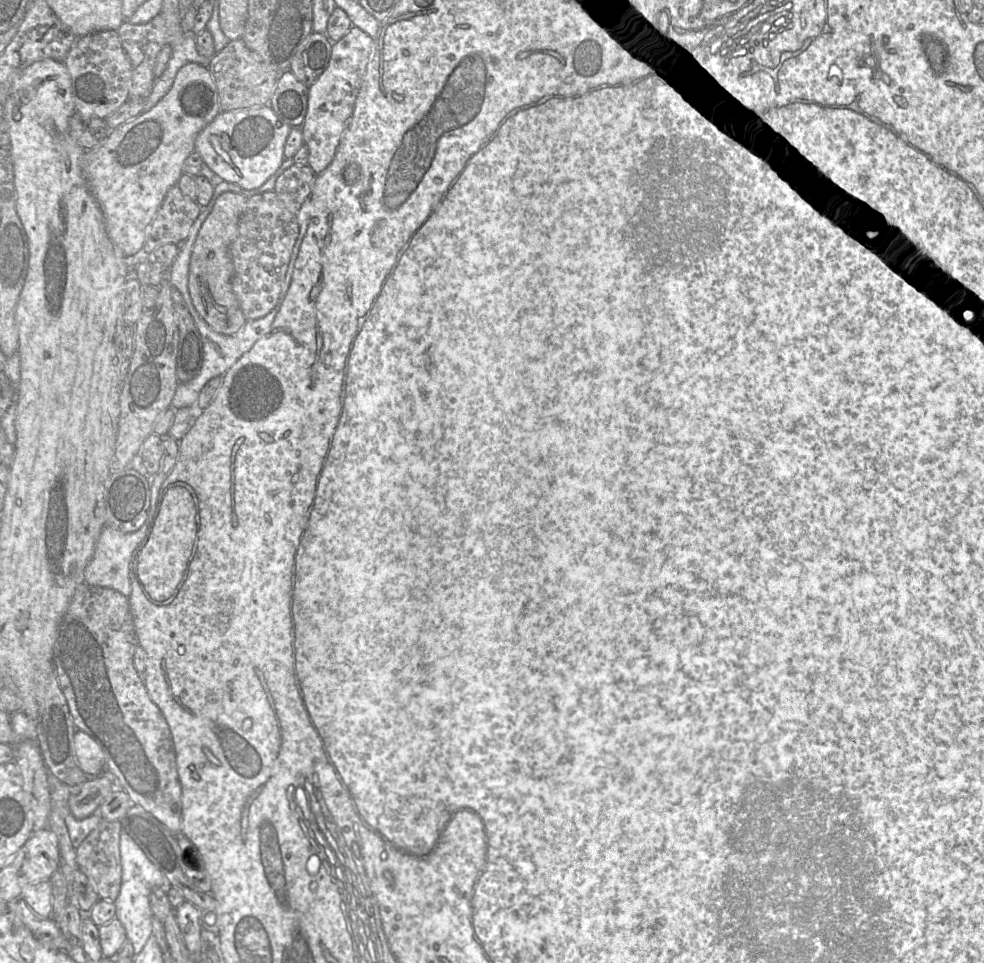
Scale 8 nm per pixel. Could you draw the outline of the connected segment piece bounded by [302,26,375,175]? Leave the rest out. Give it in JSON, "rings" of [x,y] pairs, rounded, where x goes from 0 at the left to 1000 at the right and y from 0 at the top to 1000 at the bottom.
{"rings":[[[358,27],[348,40],[338,45],[333,70],[314,91],[313,114],[307,139],[314,154],[313,171],[320,182],[327,180],[336,170],[356,130],[380,48],[379,39]]]}

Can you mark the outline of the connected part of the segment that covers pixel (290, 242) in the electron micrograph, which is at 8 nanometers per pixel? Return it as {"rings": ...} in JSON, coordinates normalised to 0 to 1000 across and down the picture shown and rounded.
{"rings":[[[278,198],[251,207],[241,246],[234,255],[236,299],[250,333],[270,328],[282,317],[304,241],[302,222],[294,219]]]}

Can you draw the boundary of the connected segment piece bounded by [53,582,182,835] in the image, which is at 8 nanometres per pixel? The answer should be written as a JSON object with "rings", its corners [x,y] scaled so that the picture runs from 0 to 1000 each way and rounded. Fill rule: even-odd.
{"rings":[[[84,604],[78,609],[58,650],[55,696],[77,757],[89,762],[103,776],[118,818],[128,821],[136,836],[144,838],[180,867],[185,864],[185,823],[179,777],[171,750],[153,727],[147,705],[143,706],[136,693],[139,671],[130,621],[118,613]]]}

